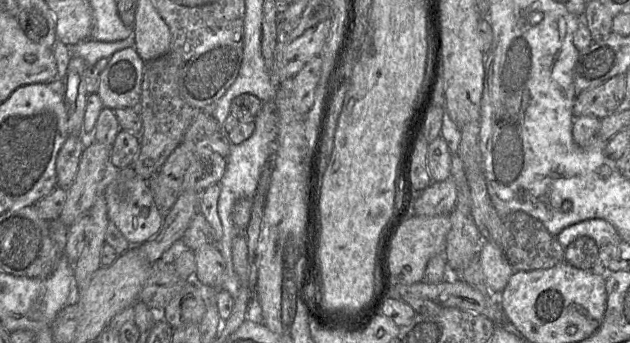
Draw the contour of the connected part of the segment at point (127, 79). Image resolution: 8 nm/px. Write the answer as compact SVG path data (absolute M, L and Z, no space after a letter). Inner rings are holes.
M134 47L115 52L100 71L99 95L103 108L138 109L145 62Z

